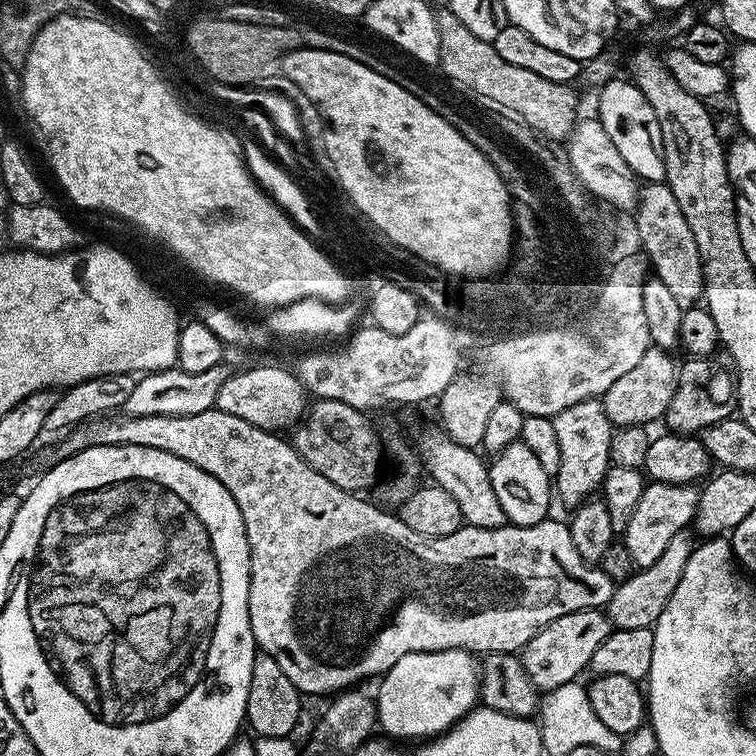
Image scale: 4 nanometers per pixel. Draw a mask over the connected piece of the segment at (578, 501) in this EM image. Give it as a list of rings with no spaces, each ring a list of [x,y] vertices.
[[[599,399],[578,402],[551,417],[551,421],[554,434],[558,434],[558,450],[562,452],[562,462],[558,462],[558,474],[554,477],[554,492],[559,503],[561,500],[564,504],[579,506],[604,483],[610,467],[608,455],[614,426],[606,418]]]

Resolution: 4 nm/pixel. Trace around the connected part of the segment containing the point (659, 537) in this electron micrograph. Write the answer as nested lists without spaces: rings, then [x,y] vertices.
[[[648,482],[644,485],[642,498],[630,516],[630,522],[622,533],[622,541],[630,552],[630,558],[637,569],[654,566],[662,558],[670,538],[685,531],[696,517],[701,489],[696,484],[658,484]]]

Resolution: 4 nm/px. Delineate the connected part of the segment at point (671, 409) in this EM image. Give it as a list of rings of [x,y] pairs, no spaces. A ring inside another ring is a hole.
[[[688,358],[685,361],[678,372],[676,393],[662,420],[672,427],[669,429],[673,433],[702,434],[736,412],[736,377],[727,367],[724,369],[715,364],[712,358]]]

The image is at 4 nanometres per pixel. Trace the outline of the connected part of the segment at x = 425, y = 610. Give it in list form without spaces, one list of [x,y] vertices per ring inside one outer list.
[[[214,407],[206,410],[202,414],[186,414],[185,416],[162,416],[160,414],[150,414],[149,416],[130,416],[121,415],[119,418],[97,418],[91,422],[85,423],[83,426],[77,427],[75,430],[69,431],[63,437],[64,440],[60,444],[61,457],[72,456],[76,452],[82,451],[84,448],[93,448],[95,444],[129,444],[130,446],[150,446],[154,450],[166,450],[166,454],[174,454],[178,458],[186,458],[186,462],[190,462],[194,466],[198,466],[198,470],[206,470],[206,474],[210,474],[214,478],[218,478],[218,482],[222,482],[222,486],[226,486],[226,490],[230,490],[230,498],[234,498],[234,502],[238,502],[238,510],[242,514],[242,522],[246,526],[246,538],[250,546],[250,554],[252,555],[252,573],[250,574],[250,594],[248,595],[248,609],[250,610],[250,630],[256,639],[256,646],[259,651],[270,654],[270,658],[274,658],[274,662],[278,662],[278,666],[282,666],[282,670],[286,673],[286,678],[290,678],[290,682],[294,682],[294,686],[301,692],[312,696],[324,696],[339,693],[341,690],[349,689],[358,680],[364,680],[367,676],[379,677],[387,672],[390,666],[394,666],[394,662],[398,662],[398,658],[402,658],[411,652],[437,652],[438,650],[450,650],[451,648],[462,648],[466,652],[473,654],[487,654],[489,652],[511,652],[519,653],[530,642],[530,638],[534,638],[534,634],[538,634],[538,630],[542,630],[550,622],[554,622],[554,618],[562,618],[562,614],[570,614],[574,610],[586,610],[587,608],[603,609],[612,597],[614,581],[608,577],[600,566],[587,564],[582,558],[582,554],[578,554],[578,549],[574,546],[574,538],[570,538],[570,530],[565,521],[549,518],[538,522],[534,526],[505,526],[502,528],[469,528],[467,526],[454,530],[454,534],[446,534],[442,538],[430,538],[418,534],[414,530],[410,530],[410,526],[406,526],[406,522],[402,522],[399,515],[395,511],[389,510],[387,507],[379,508],[376,504],[371,504],[368,500],[363,500],[363,495],[347,492],[338,486],[334,486],[334,482],[330,482],[330,478],[322,478],[322,474],[318,474],[318,470],[314,470],[305,460],[302,459],[295,448],[287,439],[284,440],[283,435],[277,434],[275,431],[267,428],[259,428],[250,422],[246,422],[242,418],[234,418],[234,414],[226,414],[220,408]]]

